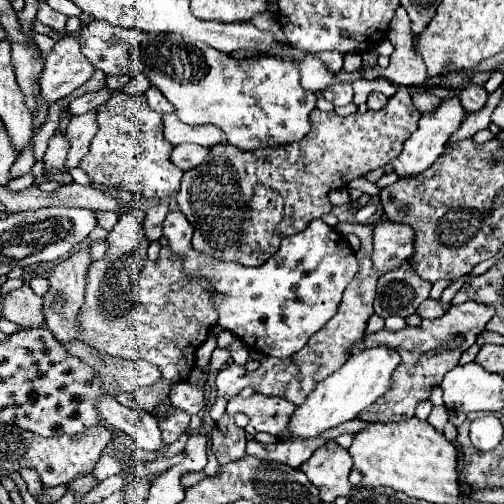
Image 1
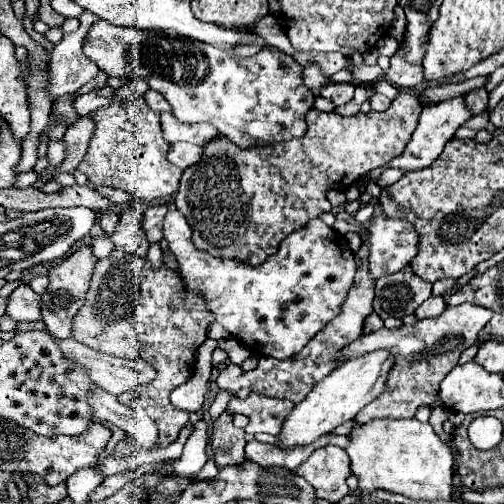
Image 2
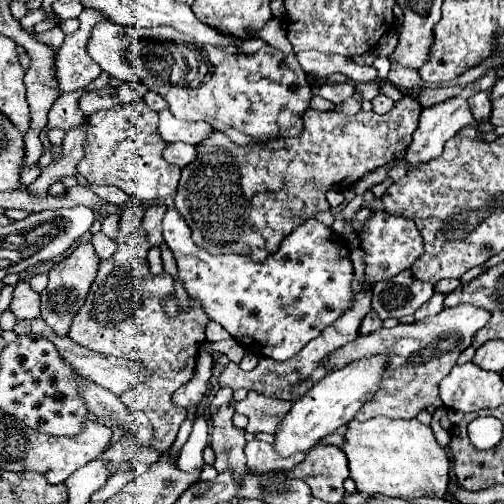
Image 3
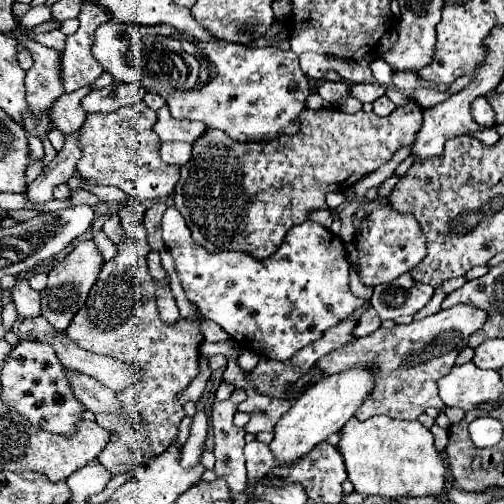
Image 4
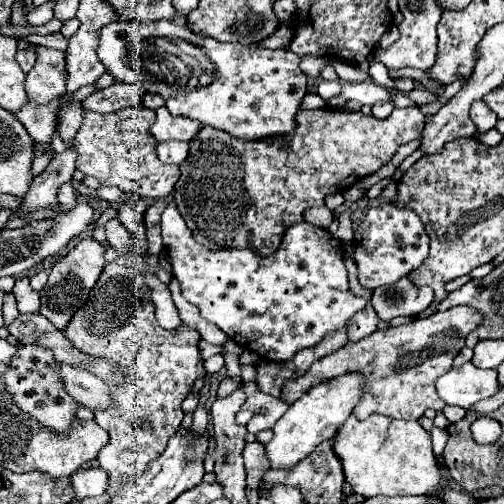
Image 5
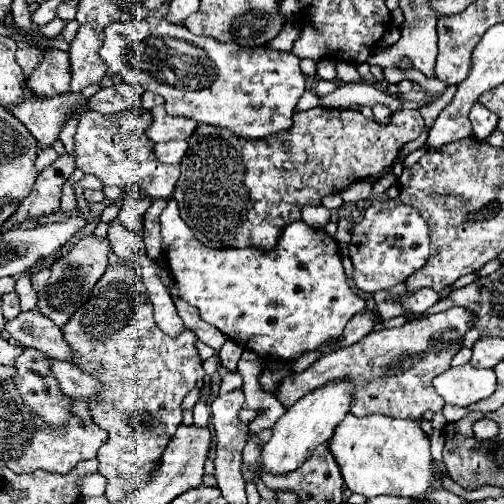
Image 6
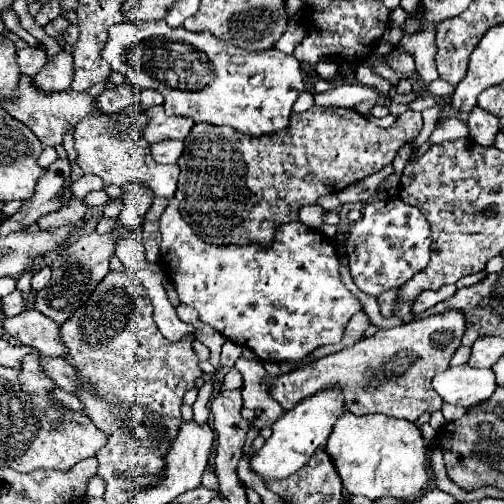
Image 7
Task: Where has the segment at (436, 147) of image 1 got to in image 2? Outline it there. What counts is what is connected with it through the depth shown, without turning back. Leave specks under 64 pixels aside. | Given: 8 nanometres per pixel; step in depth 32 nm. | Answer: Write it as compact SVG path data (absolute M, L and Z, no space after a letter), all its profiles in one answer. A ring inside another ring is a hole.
M462 96L444 100L444 102L438 102L436 108L426 108L426 110L420 114L418 128L414 130L414 134L412 134L410 142L406 144L404 152L402 152L400 156L396 156L394 160L390 160L390 166L392 166L392 168L400 168L402 172L416 172L416 170L428 168L428 166L442 154L446 142L454 136L454 132L456 132L470 116L472 116L472 114L468 112L468 108L464 108Z

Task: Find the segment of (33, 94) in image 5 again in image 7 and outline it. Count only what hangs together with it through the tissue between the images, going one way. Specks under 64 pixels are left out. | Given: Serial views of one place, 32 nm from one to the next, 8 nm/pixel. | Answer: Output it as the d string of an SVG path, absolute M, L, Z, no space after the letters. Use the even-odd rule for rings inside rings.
M58 52L46 64L40 72L32 76L32 86L42 92L64 92L70 88L72 82L72 56L68 52Z

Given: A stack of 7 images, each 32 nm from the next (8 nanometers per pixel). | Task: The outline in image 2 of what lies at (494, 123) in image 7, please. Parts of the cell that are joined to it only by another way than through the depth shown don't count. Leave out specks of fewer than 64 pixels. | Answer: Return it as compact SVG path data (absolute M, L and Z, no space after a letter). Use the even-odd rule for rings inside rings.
M474 88L474 90L466 92L464 94L464 102L466 102L466 108L472 114L484 112L486 106L488 106L488 92L486 92L486 88Z

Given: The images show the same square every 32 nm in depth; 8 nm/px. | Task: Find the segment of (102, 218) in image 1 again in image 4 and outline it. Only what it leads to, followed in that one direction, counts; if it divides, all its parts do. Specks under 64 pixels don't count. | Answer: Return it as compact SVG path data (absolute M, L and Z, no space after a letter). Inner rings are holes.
M114 214L114 216L110 216L110 220L106 220L104 222L104 226L102 226L102 230L104 230L104 234L118 246L120 242L122 242L122 228L120 228L120 218Z

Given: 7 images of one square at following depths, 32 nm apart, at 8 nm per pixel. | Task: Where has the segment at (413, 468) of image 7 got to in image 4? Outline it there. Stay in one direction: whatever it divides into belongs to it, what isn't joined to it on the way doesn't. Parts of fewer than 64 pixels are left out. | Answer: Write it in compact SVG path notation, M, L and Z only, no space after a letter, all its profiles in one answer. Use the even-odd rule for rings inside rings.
M372 416L364 422L352 418L342 428L338 444L348 468L348 480L364 496L404 498L404 496L442 496L446 482L446 454L434 446L432 432L418 420L394 420Z

